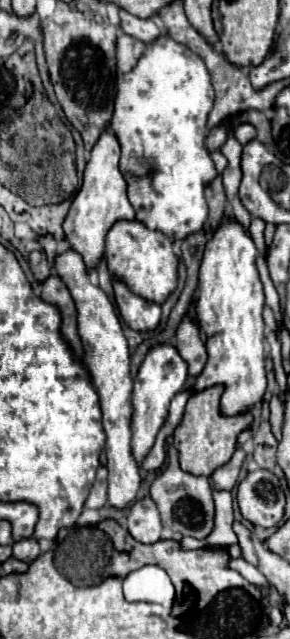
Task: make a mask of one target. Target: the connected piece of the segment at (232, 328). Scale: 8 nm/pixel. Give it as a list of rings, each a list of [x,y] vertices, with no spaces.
[[[228,218],[216,230],[214,238],[206,244],[204,260],[200,266],[200,280],[198,280],[198,298],[196,298],[196,316],[200,320],[200,328],[206,334],[206,352],[208,362],[202,374],[196,378],[194,386],[180,390],[170,404],[170,414],[164,426],[158,432],[156,444],[152,446],[150,454],[142,462],[144,470],[158,470],[166,458],[166,438],[174,432],[174,428],[182,420],[182,412],[186,400],[210,388],[214,384],[224,386],[224,394],[220,398],[220,412],[224,416],[236,416],[254,408],[258,400],[262,400],[266,390],[266,370],[264,370],[264,322],[262,322],[262,308],[264,308],[264,292],[262,282],[256,270],[256,246],[250,236],[244,234],[242,226]]]

